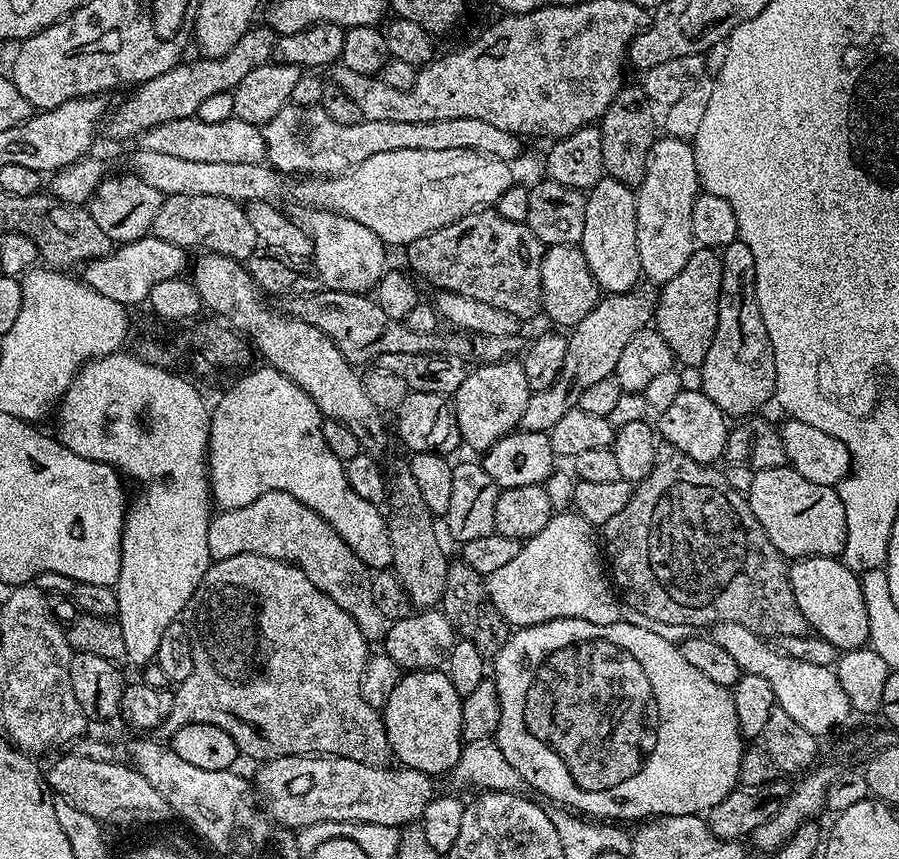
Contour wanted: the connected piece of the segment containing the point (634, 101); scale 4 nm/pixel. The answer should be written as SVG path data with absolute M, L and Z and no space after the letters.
M625 86L600 117L598 127L602 134L602 162L605 173L611 179L629 186L638 186L646 178L648 156L658 139L658 120L652 117L651 110L643 87Z

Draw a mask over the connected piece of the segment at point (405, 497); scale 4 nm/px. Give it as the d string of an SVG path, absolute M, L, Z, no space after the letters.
M407 463L394 465L390 476L390 495L386 501L388 537L392 543L390 568L406 590L413 609L432 610L439 605L446 590L446 570L450 557L444 553L444 548L436 537L436 528L432 525L433 514L426 506L422 490L418 490L418 484L414 482L414 476L410 474Z

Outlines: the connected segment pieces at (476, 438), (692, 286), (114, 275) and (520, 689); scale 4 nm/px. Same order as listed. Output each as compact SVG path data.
M504 359L496 363L481 363L479 366L473 368L473 372L469 371L467 375L465 375L464 381L460 383L458 390L454 394L454 407L456 410L456 421L458 422L461 441L463 441L465 445L469 444L477 454L483 454L487 452L490 446L494 446L494 442L498 442L504 436L508 435L508 433L515 432L520 428L520 419L522 418L523 412L526 410L526 402L530 402L533 391L528 387L528 383L526 382L526 370L519 359Z
M697 247L690 254L690 262L686 262L684 269L674 278L670 278L662 285L658 292L656 302L656 315L654 327L662 338L666 338L666 344L670 346L673 357L680 360L686 367L692 370L699 369L700 364L706 358L706 350L710 350L710 342L714 342L714 330L718 326L718 298L722 290L722 262L720 252L715 248Z
M149 234L140 240L132 240L129 244L113 247L112 251L102 258L88 261L83 265L82 279L94 290L98 290L98 294L114 298L114 302L125 306L143 305L150 290L158 286L158 282L166 282L166 278L184 276L189 271L188 256L189 253L174 242L162 242L162 238Z
M562 618L561 620L551 620L550 622L542 622L535 624L529 628L517 628L509 635L508 640L502 646L502 650L498 650L498 654L494 657L493 666L490 672L496 682L498 690L498 698L500 699L500 717L498 718L498 730L495 734L495 741L502 750L502 754L506 754L506 762L510 762L510 766L514 766L514 770L518 770L518 774L524 780L525 785L536 792L541 792L544 796L556 800L557 805L563 806L568 810L575 810L577 813L583 814L588 818L607 818L612 822L624 822L620 820L636 820L643 821L645 818L655 818L658 816L694 816L697 814L706 814L714 806L718 806L718 802L722 802L722 798L726 798L737 787L740 778L740 763L742 762L742 754L746 747L746 741L740 734L738 726L738 714L734 714L734 698L731 691L723 688L717 688L714 682L710 682L706 678L706 674L698 674L693 672L689 664L685 664L684 659L678 655L677 649L670 646L664 640L660 640L659 636L654 633L644 632L643 628L625 624L595 624L594 622L586 622L585 620L575 620L574 618Z

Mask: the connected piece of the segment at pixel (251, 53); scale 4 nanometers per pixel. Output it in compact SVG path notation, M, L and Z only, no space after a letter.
M253 26L230 50L230 54L222 54L218 58L199 58L175 64L166 74L158 74L158 78L150 78L145 84L135 85L127 93L128 97L104 116L102 132L112 140L128 140L149 132L162 122L174 122L178 118L195 116L198 106L206 102L206 98L214 94L231 92L250 74L250 70L258 70L258 66L272 60L272 51L276 45L276 33L267 26Z

